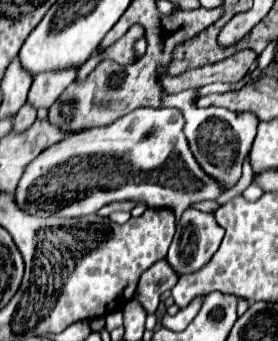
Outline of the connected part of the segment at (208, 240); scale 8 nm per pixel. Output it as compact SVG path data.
M185 209L177 225L175 239L167 253L171 269L181 277L195 273L211 261L223 239L223 229L217 225L213 213L199 209Z

